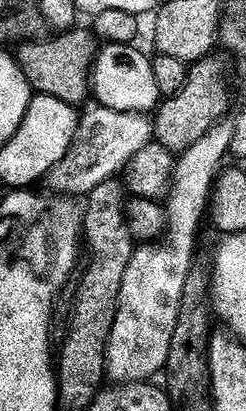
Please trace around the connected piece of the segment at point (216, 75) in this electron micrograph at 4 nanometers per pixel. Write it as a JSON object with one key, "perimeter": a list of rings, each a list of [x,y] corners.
{"perimeter":[[[207,55],[188,67],[188,75],[180,90],[163,98],[152,117],[153,140],[167,150],[179,153],[204,136],[214,124],[221,122],[230,105],[230,93],[225,61],[215,55]]]}

